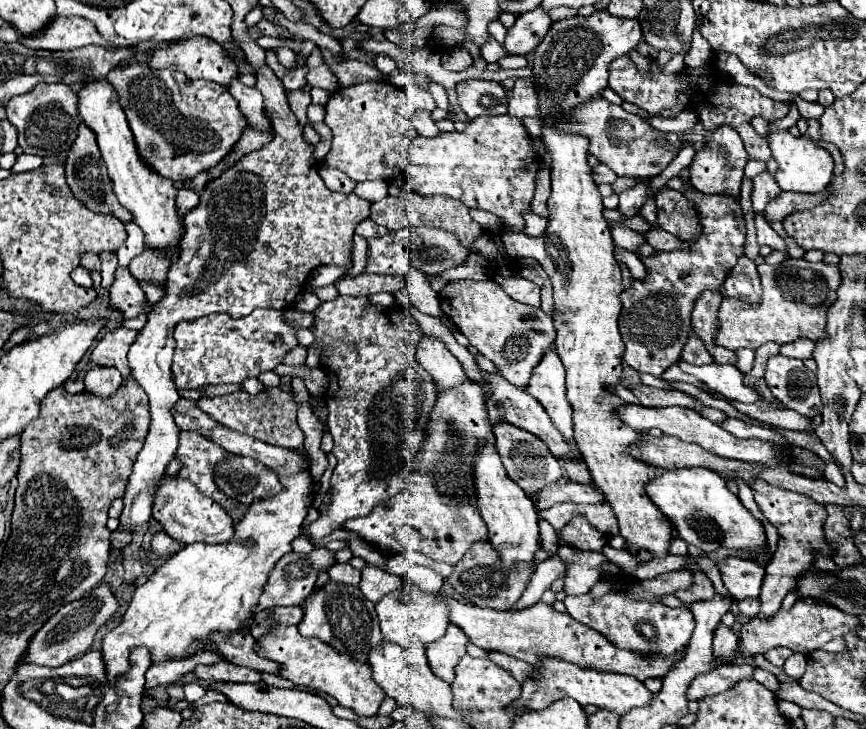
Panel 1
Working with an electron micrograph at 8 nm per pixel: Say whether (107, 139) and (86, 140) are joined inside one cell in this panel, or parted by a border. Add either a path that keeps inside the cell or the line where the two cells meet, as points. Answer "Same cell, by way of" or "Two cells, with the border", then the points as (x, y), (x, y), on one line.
Two cells, with the border (81, 123), (84, 123), (90, 130), (94, 131), (98, 148), (108, 169), (108, 174), (113, 180), (114, 192), (122, 206), (127, 208), (131, 215)

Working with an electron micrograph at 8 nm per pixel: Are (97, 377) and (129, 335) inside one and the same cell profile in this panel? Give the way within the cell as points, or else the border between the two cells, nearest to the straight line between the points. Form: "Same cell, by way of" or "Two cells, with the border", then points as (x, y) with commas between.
Two cells, with the border (92, 366), (98, 365), (103, 367), (114, 367), (115, 369), (118, 369), (120, 371), (120, 374), (122, 375), (123, 379)

